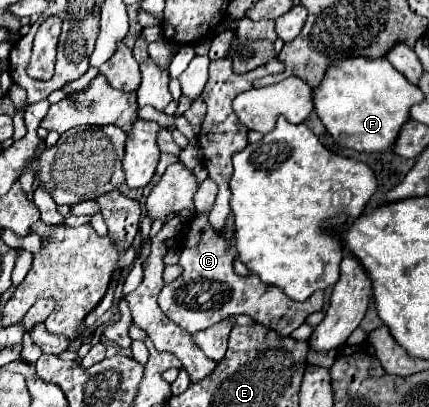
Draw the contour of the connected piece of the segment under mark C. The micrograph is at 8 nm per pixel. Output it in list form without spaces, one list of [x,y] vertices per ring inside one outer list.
[[[196,214],[188,224],[186,238],[182,242],[180,266],[184,268],[184,272],[178,280],[162,288],[158,296],[160,310],[190,334],[206,330],[226,316],[246,314],[254,318],[254,322],[276,330],[280,336],[290,336],[300,324],[304,324],[304,320],[312,312],[322,310],[324,290],[314,292],[304,302],[294,302],[286,298],[286,294],[282,294],[282,290],[278,290],[276,286],[266,286],[262,280],[258,280],[258,276],[234,274],[234,256],[234,246],[228,248],[228,242],[222,238],[222,234],[214,234],[208,216]]]

